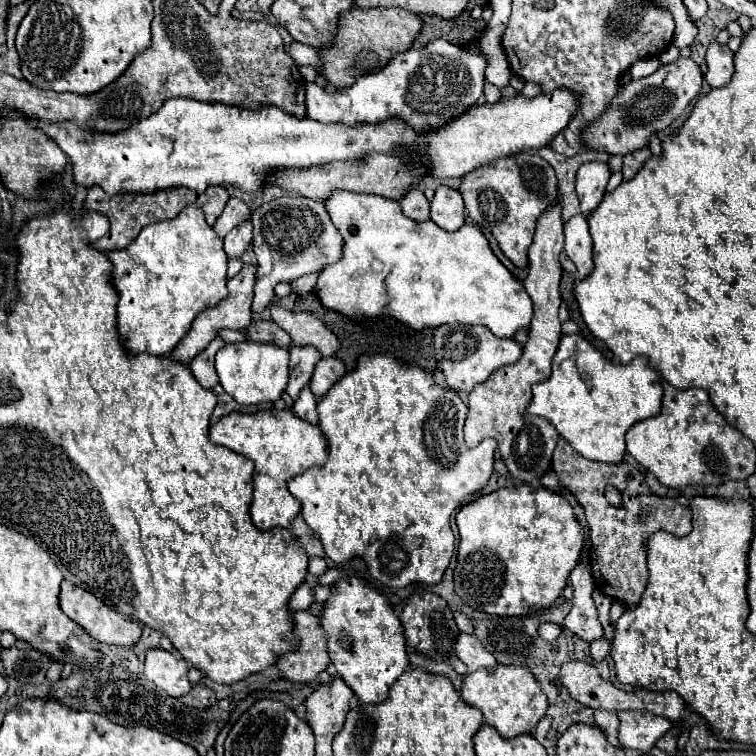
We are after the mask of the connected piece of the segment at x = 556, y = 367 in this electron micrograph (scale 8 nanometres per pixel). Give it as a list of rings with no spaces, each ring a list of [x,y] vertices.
[[[572,333],[560,339],[560,347],[552,359],[550,379],[536,383],[532,393],[530,415],[548,419],[580,455],[616,465],[622,463],[626,455],[626,431],[634,423],[654,417],[660,411],[664,391],[660,373],[648,367],[648,357],[636,357],[630,365],[612,365],[594,345]]]

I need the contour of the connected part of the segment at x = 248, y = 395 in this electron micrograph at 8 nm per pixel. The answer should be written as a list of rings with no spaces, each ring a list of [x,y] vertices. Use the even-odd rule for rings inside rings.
[[[230,343],[216,353],[216,371],[224,391],[240,405],[278,401],[288,383],[288,351],[266,343]]]

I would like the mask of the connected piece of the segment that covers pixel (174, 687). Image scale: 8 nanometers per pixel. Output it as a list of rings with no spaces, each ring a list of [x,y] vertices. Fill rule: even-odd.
[[[152,649],[146,653],[146,677],[156,683],[170,697],[182,697],[192,689],[188,681],[190,665],[184,659],[176,659],[172,653]]]

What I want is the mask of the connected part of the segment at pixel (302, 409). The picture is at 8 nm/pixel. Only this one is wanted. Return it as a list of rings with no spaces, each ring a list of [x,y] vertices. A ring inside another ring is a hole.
[[[304,387],[304,389],[300,391],[300,397],[296,399],[296,403],[294,403],[292,411],[294,411],[300,419],[304,419],[304,421],[308,421],[308,423],[312,423],[312,425],[318,425],[316,397],[312,395],[310,387]]]

